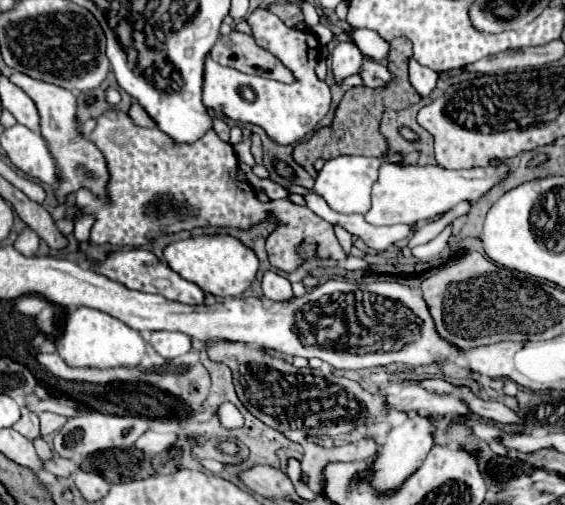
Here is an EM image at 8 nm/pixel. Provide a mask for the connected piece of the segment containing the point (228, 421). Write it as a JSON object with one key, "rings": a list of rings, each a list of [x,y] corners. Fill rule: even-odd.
{"rings":[[[221,404],[219,406],[219,416],[221,416],[221,424],[225,428],[239,428],[239,426],[243,426],[243,416],[233,404]]]}

